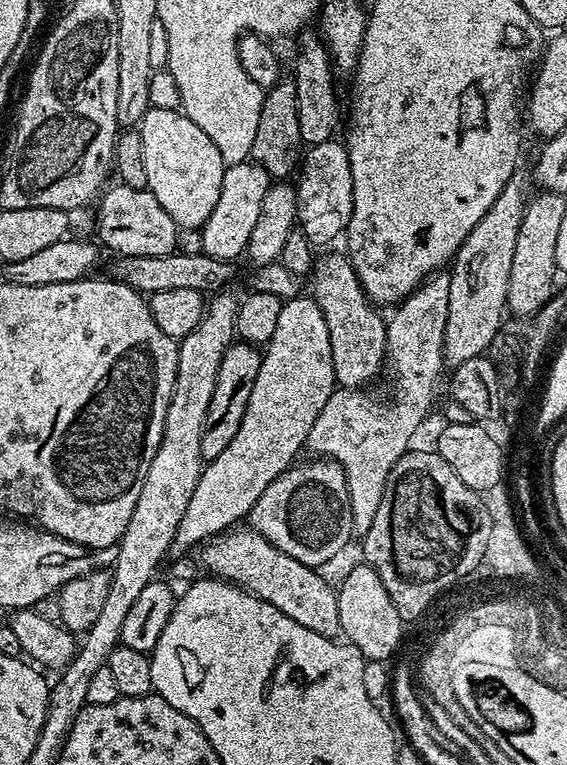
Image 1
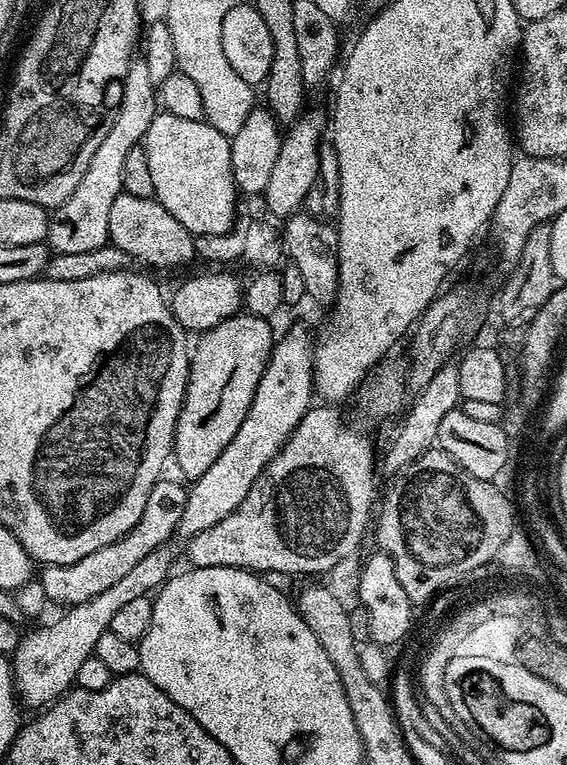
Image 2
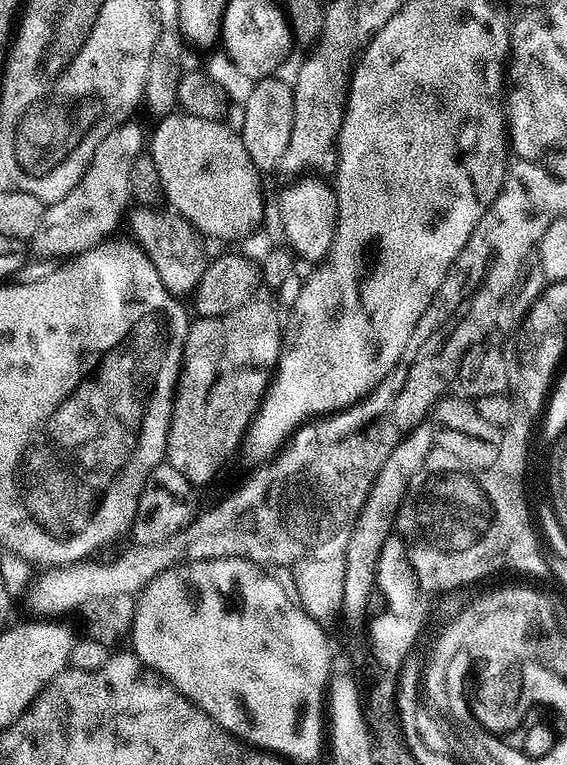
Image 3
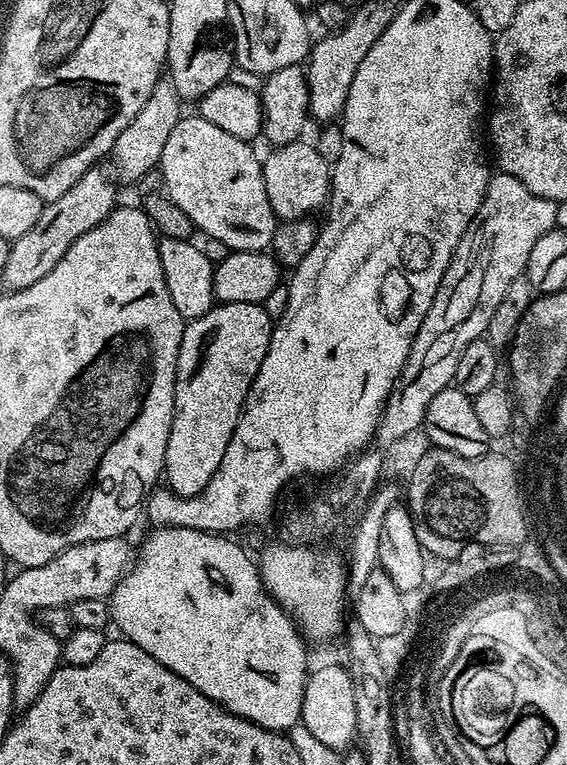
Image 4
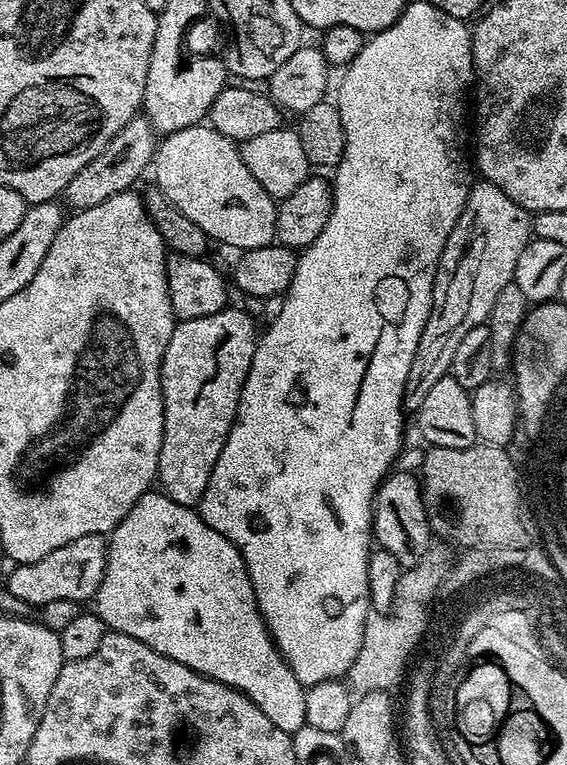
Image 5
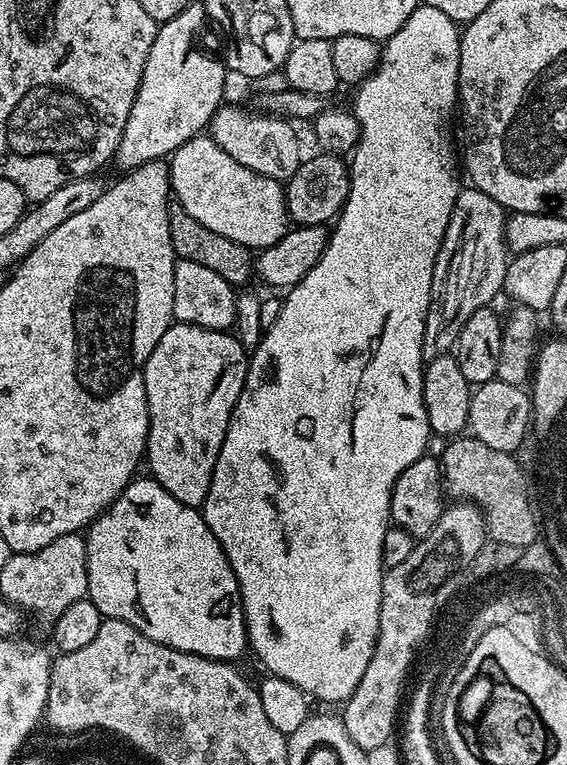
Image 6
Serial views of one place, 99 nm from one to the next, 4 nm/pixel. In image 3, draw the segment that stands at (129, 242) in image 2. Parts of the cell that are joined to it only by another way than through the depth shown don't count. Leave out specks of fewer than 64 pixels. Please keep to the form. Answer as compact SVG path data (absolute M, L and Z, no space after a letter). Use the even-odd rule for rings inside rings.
M136 206L131 209L126 220L126 224L132 227L131 239L140 245L146 258L150 258L150 262L154 262L154 270L158 270L158 278L162 278L162 286L166 286L170 295L177 298L191 297L196 291L198 282L202 282L202 274L208 269L210 263L208 256L204 253L204 240L201 233L197 232L189 220L184 219L183 216L179 214L170 216L156 211L160 210L155 210L150 206Z

